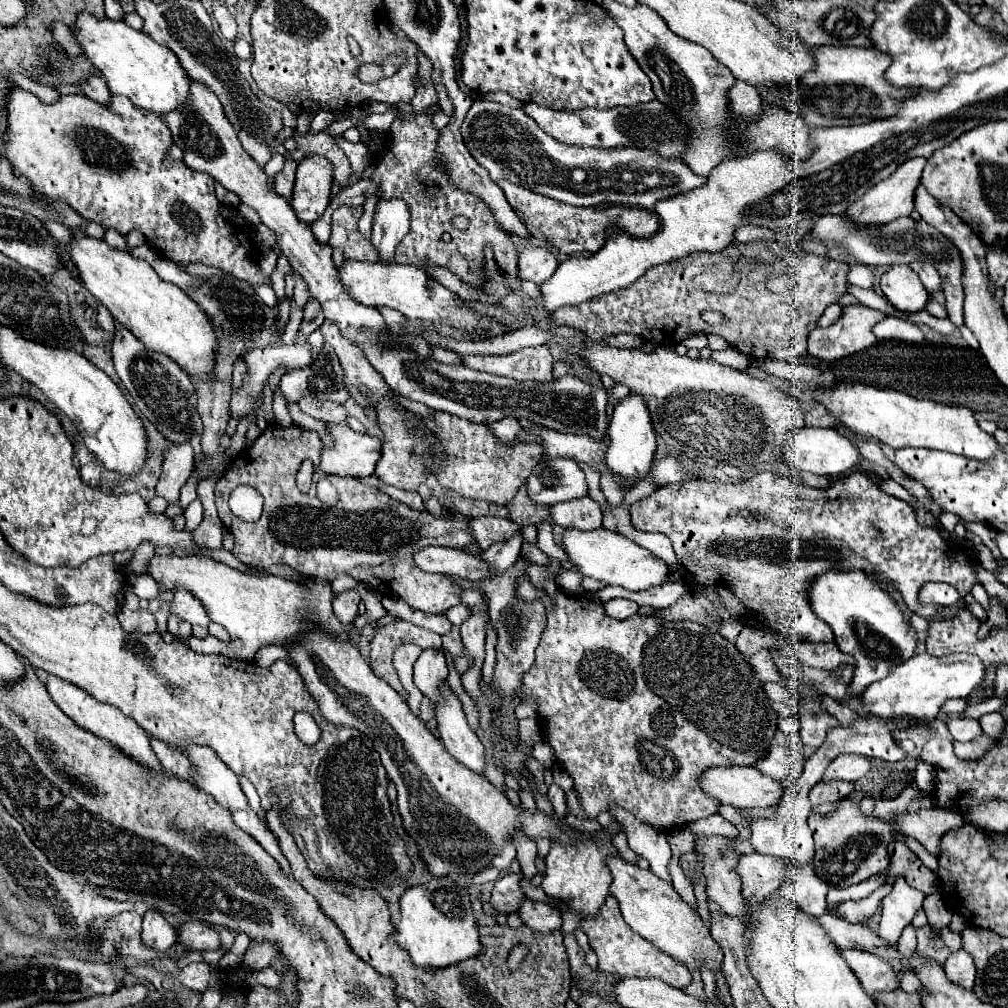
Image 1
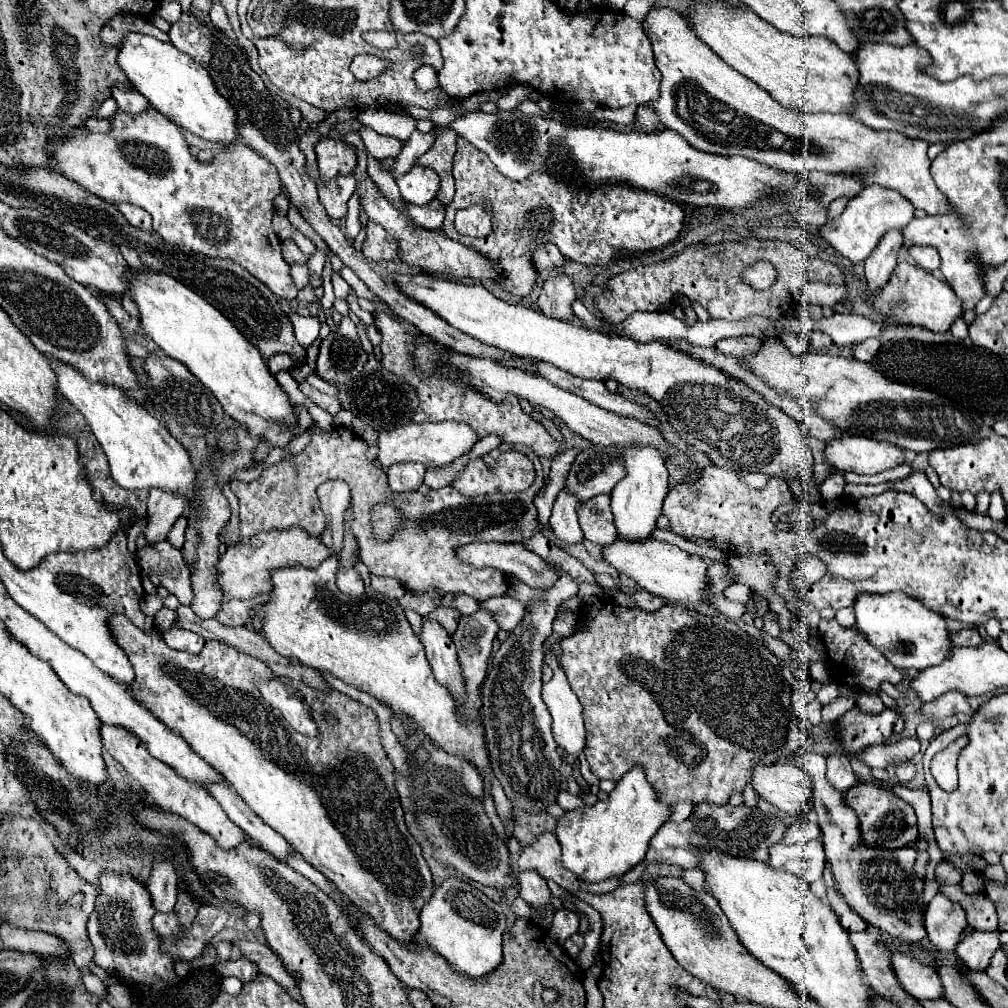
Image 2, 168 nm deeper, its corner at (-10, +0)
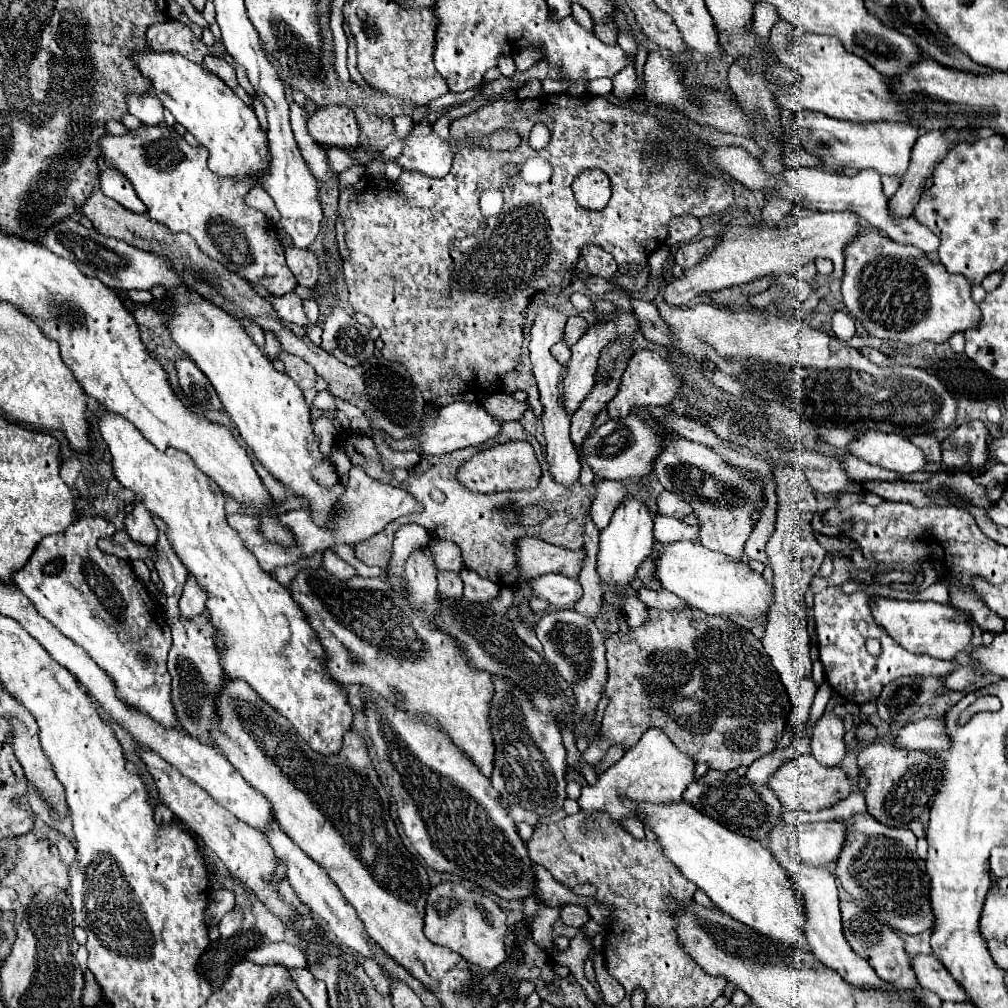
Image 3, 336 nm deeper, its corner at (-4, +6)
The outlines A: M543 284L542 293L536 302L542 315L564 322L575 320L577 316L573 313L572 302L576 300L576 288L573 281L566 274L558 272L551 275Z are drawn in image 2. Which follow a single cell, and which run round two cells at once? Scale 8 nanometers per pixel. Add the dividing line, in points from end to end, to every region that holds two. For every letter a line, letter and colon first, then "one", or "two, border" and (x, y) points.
A: one

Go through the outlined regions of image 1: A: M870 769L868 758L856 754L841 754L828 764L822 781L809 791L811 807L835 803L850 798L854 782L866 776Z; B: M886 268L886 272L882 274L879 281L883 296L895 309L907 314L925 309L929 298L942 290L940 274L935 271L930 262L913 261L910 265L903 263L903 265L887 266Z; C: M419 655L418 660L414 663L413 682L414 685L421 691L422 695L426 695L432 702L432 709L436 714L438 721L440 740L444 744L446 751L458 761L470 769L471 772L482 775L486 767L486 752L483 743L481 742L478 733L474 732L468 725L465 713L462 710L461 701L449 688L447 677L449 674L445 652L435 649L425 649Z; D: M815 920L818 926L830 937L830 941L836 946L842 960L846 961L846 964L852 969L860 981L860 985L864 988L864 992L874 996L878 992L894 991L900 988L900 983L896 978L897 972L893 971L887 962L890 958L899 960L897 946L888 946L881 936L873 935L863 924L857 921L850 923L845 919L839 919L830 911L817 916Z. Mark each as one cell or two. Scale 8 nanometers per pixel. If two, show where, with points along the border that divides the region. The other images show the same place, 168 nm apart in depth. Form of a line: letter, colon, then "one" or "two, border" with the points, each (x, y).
A: two, border (822, 781), (839, 779), (853, 782)
B: two, border (909, 265), (920, 281), (930, 296)
C: two, border (446, 682), (442, 685), (442, 698), (438, 702), (436, 712)
D: two, border (837, 948), (865, 950), (886, 960)

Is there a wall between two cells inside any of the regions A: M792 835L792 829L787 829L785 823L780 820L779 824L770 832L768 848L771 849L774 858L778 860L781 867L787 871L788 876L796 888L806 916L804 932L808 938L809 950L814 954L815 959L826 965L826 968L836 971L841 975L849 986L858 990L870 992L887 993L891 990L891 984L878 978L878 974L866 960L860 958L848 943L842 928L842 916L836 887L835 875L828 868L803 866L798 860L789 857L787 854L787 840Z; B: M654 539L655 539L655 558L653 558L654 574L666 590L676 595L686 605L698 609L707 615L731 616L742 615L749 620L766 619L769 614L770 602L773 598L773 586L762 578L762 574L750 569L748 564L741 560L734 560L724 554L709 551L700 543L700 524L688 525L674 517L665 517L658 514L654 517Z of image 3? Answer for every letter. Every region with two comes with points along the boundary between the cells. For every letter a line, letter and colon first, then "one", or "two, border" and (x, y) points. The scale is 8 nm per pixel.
A: one
B: two, border (698, 540), (679, 539), (670, 542), (655, 542)

